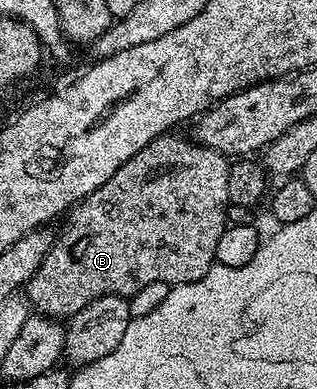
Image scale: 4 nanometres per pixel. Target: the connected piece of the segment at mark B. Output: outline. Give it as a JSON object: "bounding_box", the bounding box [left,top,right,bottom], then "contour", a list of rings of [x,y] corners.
{"bounding_box":[24,142,232,318],"contour":[[[197,142],[189,143],[184,145],[183,148],[170,148],[167,152],[154,152],[155,150],[137,152],[132,158],[128,158],[128,162],[124,162],[124,166],[120,166],[120,170],[116,170],[116,174],[112,174],[112,178],[108,182],[104,182],[102,188],[86,197],[65,217],[65,220],[67,219],[66,229],[63,230],[62,236],[60,232],[50,248],[50,253],[42,259],[42,265],[38,268],[38,273],[28,281],[24,288],[29,303],[41,315],[51,318],[63,318],[62,316],[72,318],[77,312],[84,310],[93,300],[98,300],[101,296],[124,296],[129,298],[136,294],[136,290],[148,286],[148,282],[164,282],[171,286],[196,282],[215,264],[216,244],[228,225],[228,209],[231,207],[228,198],[228,178],[230,177],[232,164],[227,157],[216,150],[204,148]]]}

